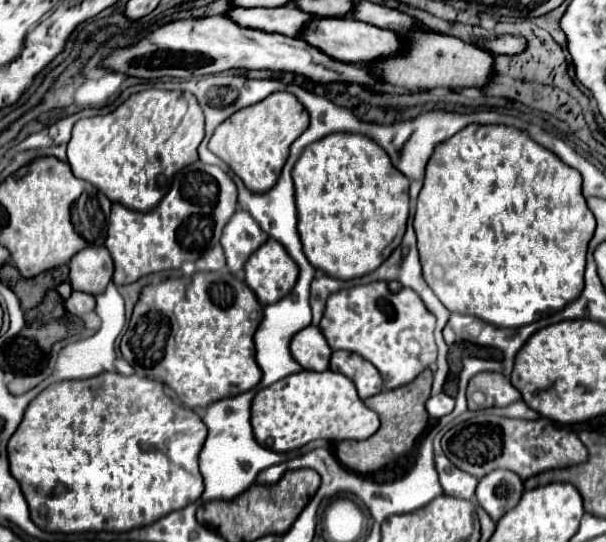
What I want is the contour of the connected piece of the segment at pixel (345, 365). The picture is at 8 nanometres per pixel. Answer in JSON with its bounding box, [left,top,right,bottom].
[329,351,381,399]

